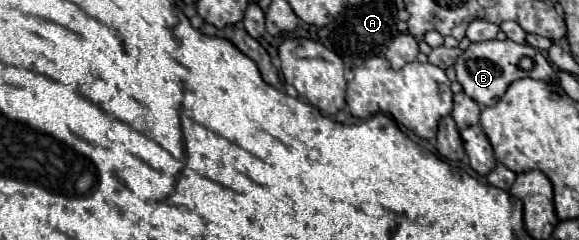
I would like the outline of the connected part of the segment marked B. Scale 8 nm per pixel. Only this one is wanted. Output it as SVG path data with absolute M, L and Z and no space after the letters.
M489 40L471 44L455 62L457 82L463 86L463 92L479 102L479 106L493 106L507 90L507 86L519 78L533 78L551 82L555 72L549 60L529 44L517 44L513 40Z

